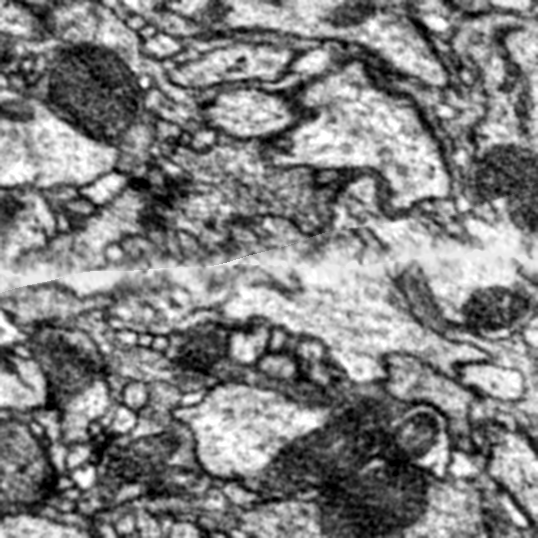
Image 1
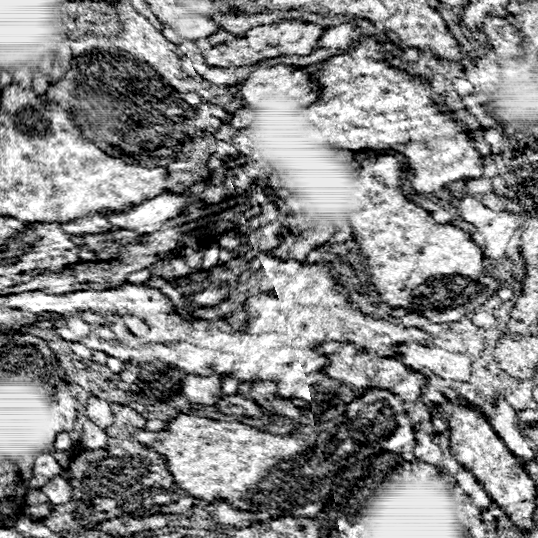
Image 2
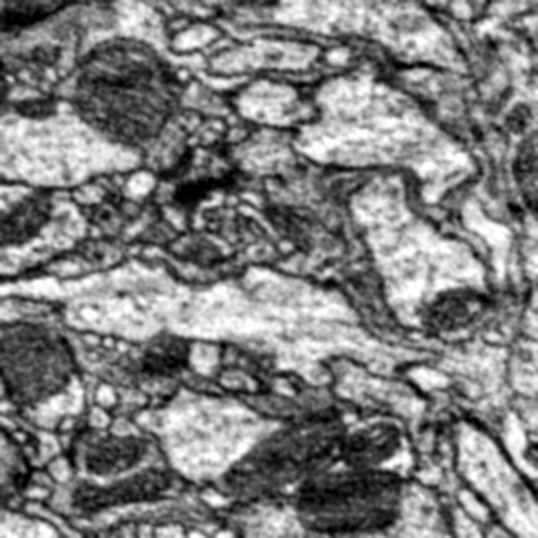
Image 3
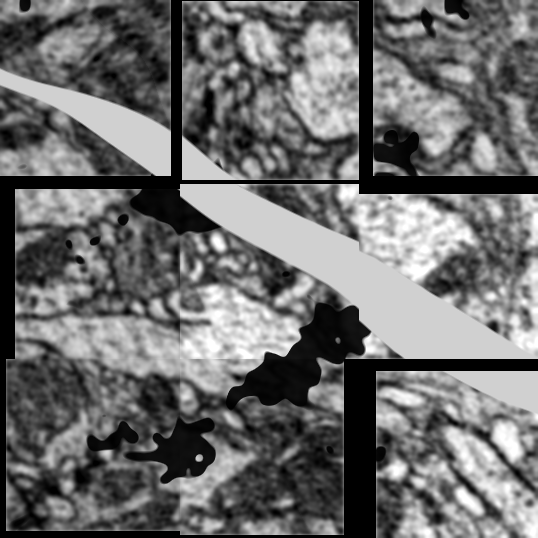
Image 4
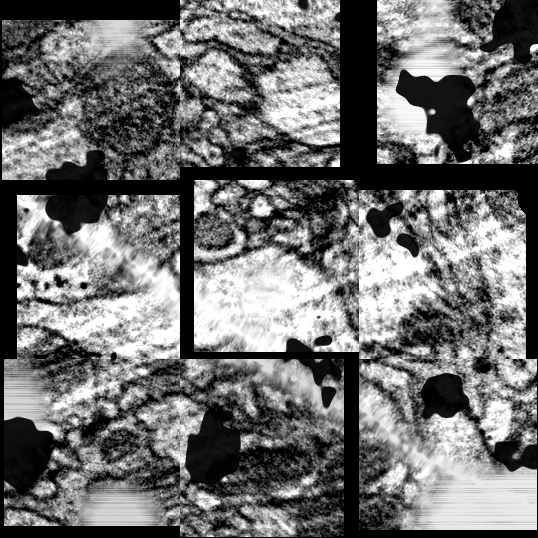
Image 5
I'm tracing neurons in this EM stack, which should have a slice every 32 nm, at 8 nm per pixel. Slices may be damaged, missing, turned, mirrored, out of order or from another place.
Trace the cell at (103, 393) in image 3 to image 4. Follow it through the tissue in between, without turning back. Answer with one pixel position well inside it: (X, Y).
(109, 426)

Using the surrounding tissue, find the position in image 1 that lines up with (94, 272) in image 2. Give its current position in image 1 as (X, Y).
(73, 250)

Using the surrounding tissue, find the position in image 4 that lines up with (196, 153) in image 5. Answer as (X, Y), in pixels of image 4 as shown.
(224, 139)

